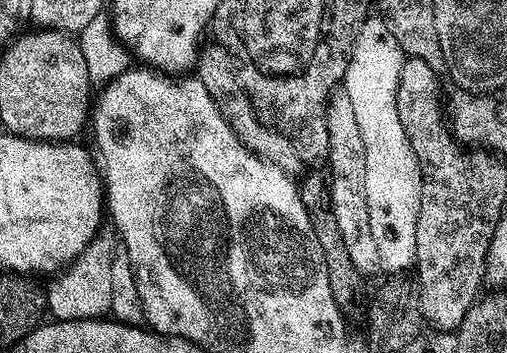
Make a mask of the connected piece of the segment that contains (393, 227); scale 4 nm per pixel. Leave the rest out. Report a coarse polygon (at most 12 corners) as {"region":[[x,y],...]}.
{"region":[[368,17],[341,84],[365,141],[380,268],[415,262],[423,174],[397,117],[404,58]]}

